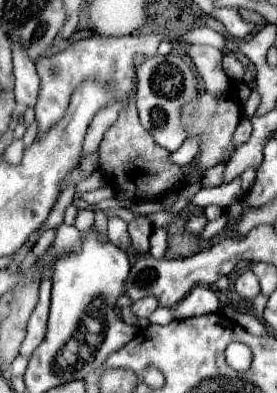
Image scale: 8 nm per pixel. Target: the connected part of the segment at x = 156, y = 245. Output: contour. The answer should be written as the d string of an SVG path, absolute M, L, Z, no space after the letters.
M156 227L152 237L150 237L150 255L154 259L162 259L164 253L166 253L166 229Z

